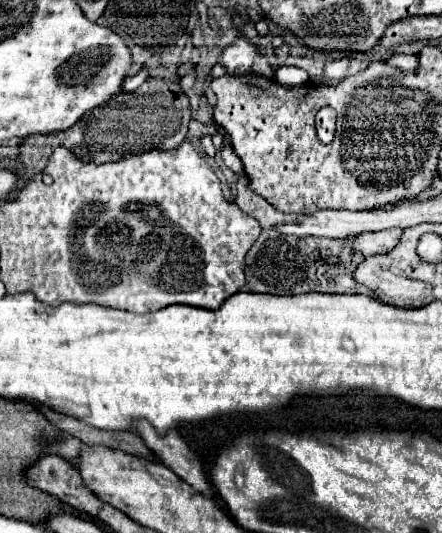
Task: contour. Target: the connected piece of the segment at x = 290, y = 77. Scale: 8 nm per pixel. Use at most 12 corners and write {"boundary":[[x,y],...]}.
{"boundary":[[298,67],[276,69],[276,81],[284,85],[302,85],[310,79]]}

